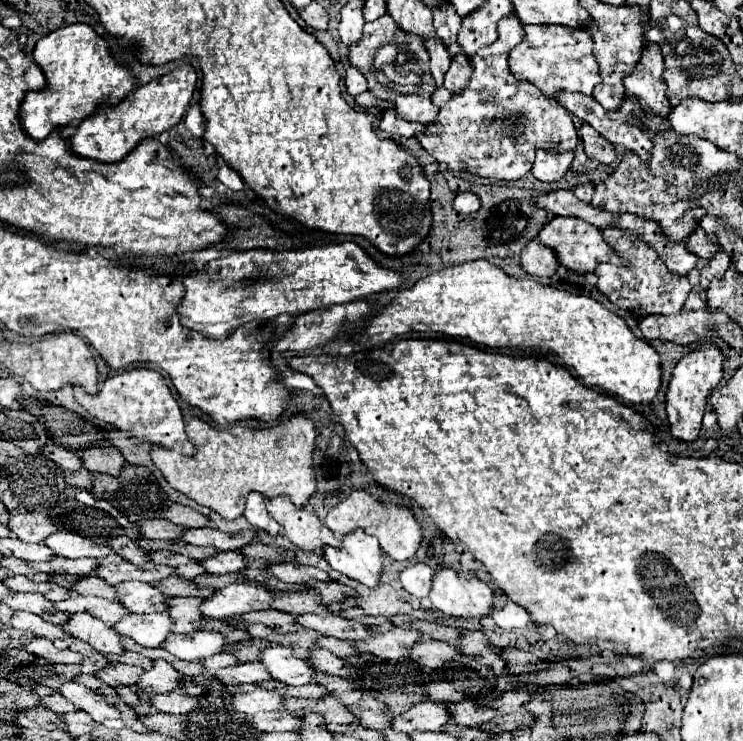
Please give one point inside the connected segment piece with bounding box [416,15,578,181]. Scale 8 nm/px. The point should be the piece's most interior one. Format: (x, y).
(492, 127)

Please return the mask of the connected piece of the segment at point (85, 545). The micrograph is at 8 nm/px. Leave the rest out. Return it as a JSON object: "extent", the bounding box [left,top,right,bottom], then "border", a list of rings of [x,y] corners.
{"extent":[44,531,114,559],"border":[[[60,531],[60,533],[54,533],[52,537],[48,537],[48,541],[44,541],[44,545],[48,545],[54,555],[62,555],[62,557],[70,557],[70,559],[76,559],[76,557],[106,557],[110,553],[114,553],[114,549],[106,543],[106,541],[94,541],[94,539],[88,539],[88,537],[82,537],[78,533],[72,533],[72,531]]]}

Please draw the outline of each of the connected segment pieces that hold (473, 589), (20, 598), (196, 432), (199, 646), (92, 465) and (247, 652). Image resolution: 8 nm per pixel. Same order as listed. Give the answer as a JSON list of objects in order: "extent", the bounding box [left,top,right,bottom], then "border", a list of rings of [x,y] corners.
[{"extent":[430,567,494,617],"border":[[[438,567],[432,577],[430,599],[444,615],[482,617],[492,613],[494,591],[476,575],[462,575],[452,567]]]},{"extent":[4,593,68,625],"border":[[[14,593],[12,597],[4,597],[4,601],[10,609],[14,611],[30,611],[40,615],[44,621],[56,623],[56,625],[64,625],[68,621],[68,615],[54,609],[54,603],[48,601],[46,597],[42,597],[42,593]]]},{"extent":[150,411,316,519],"border":[[[302,411],[274,427],[232,427],[232,431],[214,427],[192,415],[186,421],[186,435],[196,447],[194,455],[186,457],[154,445],[150,451],[152,461],[176,491],[214,509],[224,519],[236,519],[242,515],[250,491],[260,491],[266,497],[286,493],[298,507],[304,507],[316,491],[316,477],[312,471],[316,431]]]},{"extent":[162,631,228,661],"border":[[[200,631],[200,633],[190,633],[190,635],[172,635],[162,647],[168,649],[178,659],[200,661],[200,659],[222,653],[226,643],[228,641],[222,633]]]},{"extent":[80,445,124,475],"border":[[[108,445],[108,447],[90,447],[90,449],[84,449],[80,453],[82,461],[84,461],[84,467],[90,471],[90,473],[108,473],[108,475],[120,475],[122,473],[122,467],[124,467],[124,457],[122,453]]]},{"extent":[226,639,272,663],"border":[[[248,639],[244,643],[228,645],[226,651],[232,653],[240,663],[246,663],[246,661],[260,661],[260,653],[268,647],[272,647],[272,643],[262,641],[262,639]]]}]

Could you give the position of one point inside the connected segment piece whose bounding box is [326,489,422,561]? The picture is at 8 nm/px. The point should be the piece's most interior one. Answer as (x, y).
(395, 526)

